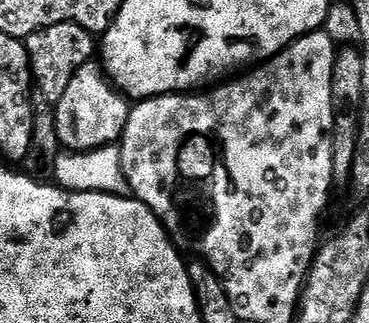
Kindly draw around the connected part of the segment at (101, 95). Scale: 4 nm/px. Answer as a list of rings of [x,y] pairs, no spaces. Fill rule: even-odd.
[[[99,63],[83,64],[74,73],[70,86],[54,106],[56,133],[61,149],[70,152],[89,152],[115,145],[124,136],[130,101],[108,78]]]

